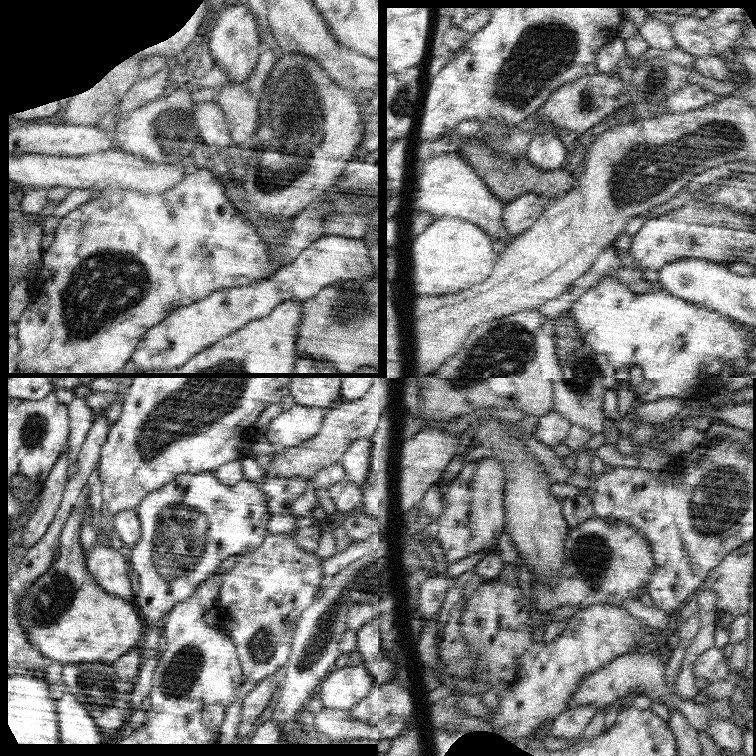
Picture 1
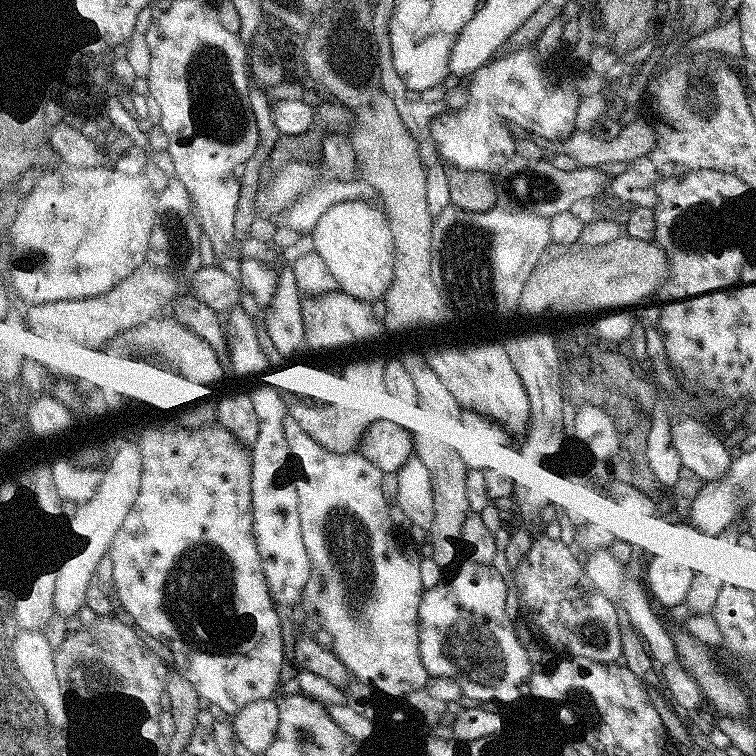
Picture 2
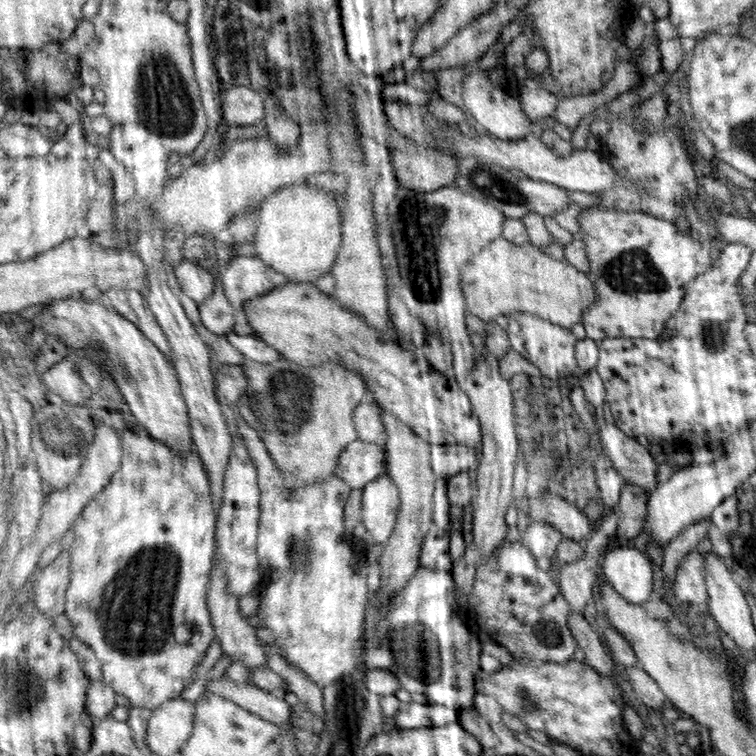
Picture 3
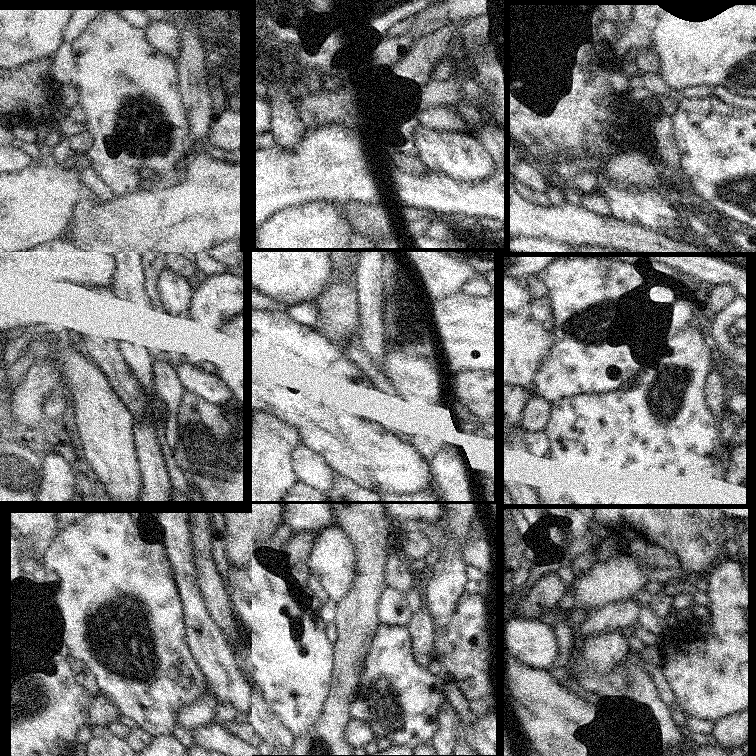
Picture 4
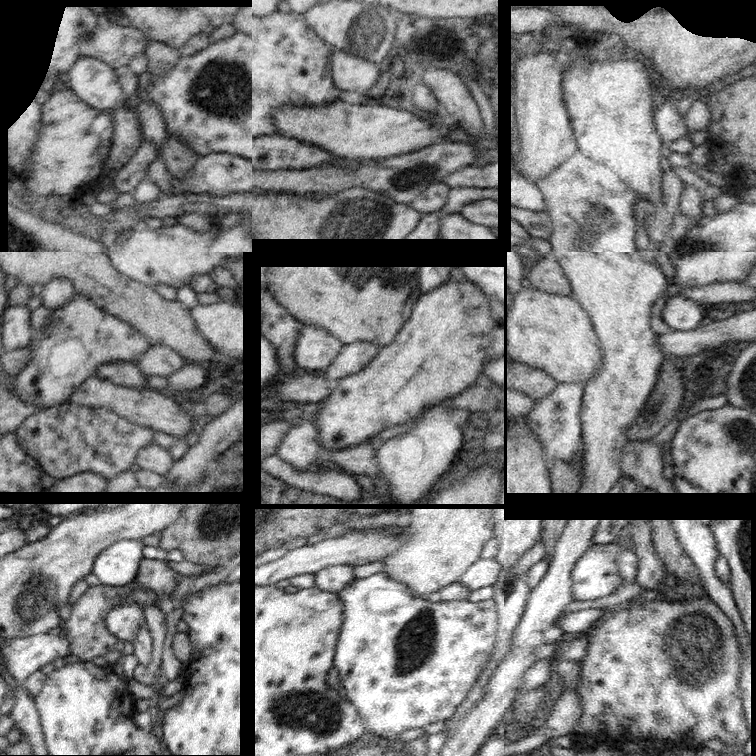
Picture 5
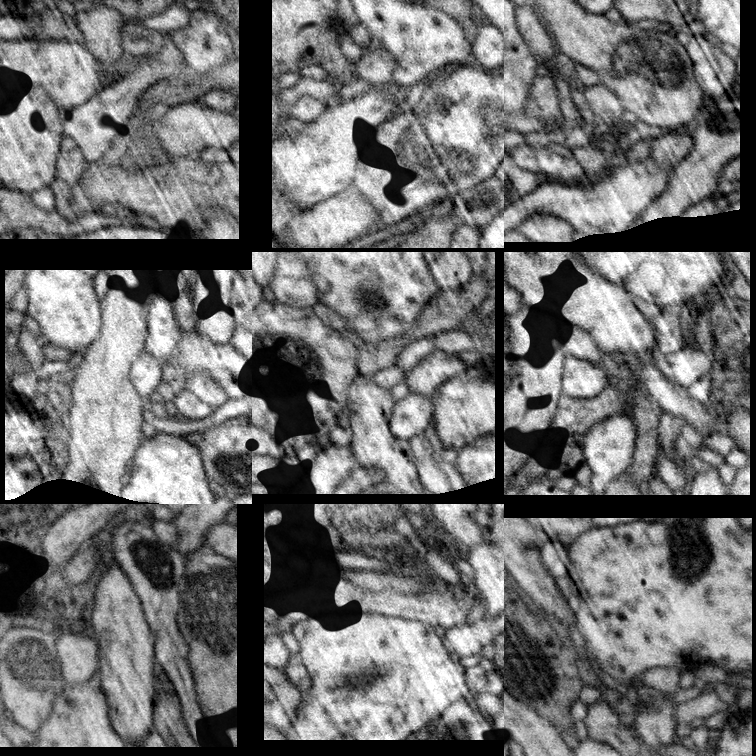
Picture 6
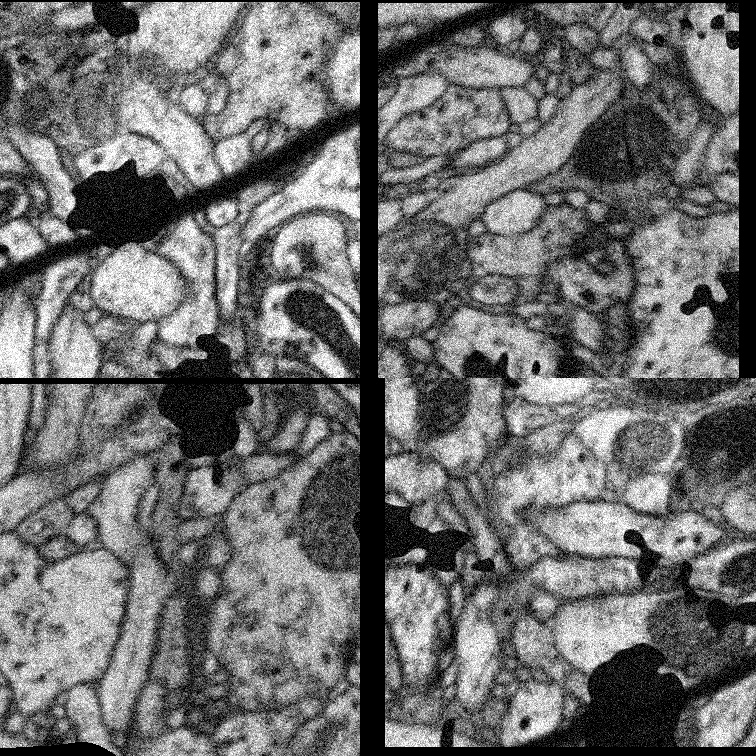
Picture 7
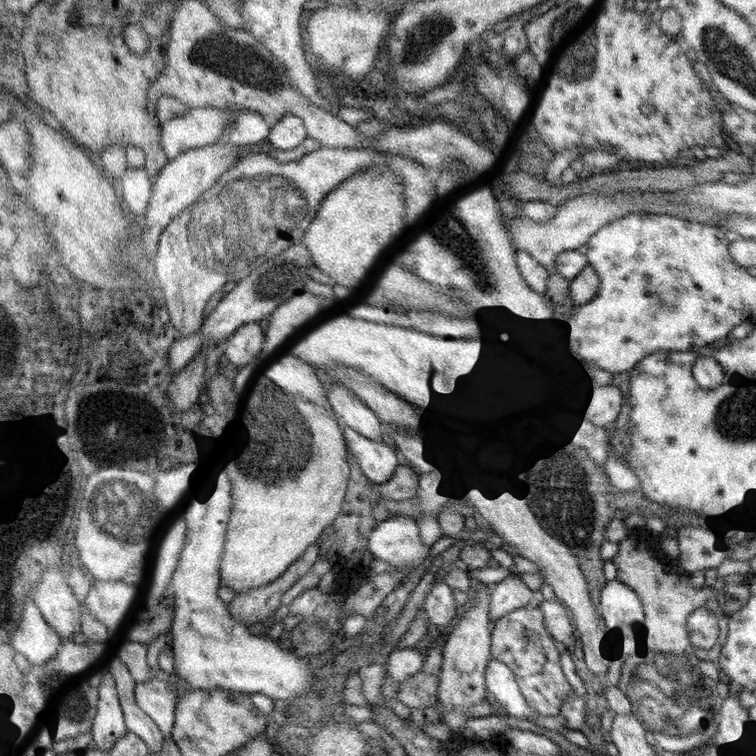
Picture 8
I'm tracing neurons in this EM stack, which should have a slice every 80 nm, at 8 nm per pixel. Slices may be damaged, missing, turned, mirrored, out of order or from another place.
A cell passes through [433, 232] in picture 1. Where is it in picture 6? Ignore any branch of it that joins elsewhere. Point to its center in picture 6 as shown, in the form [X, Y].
[22, 143]

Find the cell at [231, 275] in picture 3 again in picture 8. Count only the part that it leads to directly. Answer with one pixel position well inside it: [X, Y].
[208, 649]

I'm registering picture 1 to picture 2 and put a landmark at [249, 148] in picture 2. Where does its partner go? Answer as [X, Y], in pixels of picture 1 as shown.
[494, 127]

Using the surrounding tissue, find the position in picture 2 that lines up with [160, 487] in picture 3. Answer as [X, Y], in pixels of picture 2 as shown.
[188, 488]

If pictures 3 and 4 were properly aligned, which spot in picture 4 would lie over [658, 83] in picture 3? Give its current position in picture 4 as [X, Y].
[640, 133]

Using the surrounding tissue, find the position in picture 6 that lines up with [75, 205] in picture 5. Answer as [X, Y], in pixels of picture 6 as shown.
[48, 411]

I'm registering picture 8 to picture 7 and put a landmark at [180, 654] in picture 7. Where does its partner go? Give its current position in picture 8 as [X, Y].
[680, 174]

